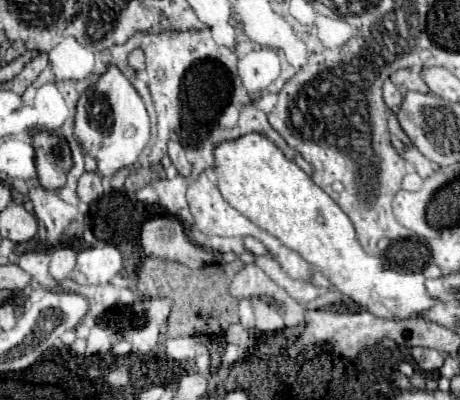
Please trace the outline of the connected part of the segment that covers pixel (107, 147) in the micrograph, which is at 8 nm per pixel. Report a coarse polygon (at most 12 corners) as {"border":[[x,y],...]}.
{"border":[[114,65],[80,97],[76,137],[100,177],[150,143],[146,107]]}

